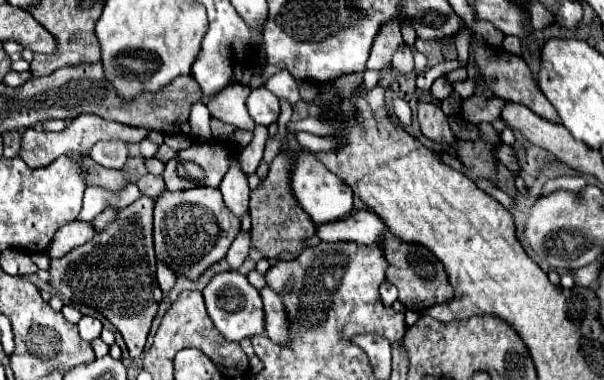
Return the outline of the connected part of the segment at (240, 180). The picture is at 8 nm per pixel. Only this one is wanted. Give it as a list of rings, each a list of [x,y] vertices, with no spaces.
[[[231,157],[229,171],[225,173],[221,185],[219,185],[225,205],[241,217],[249,209],[249,185],[247,185],[247,175],[243,173],[237,157]]]

